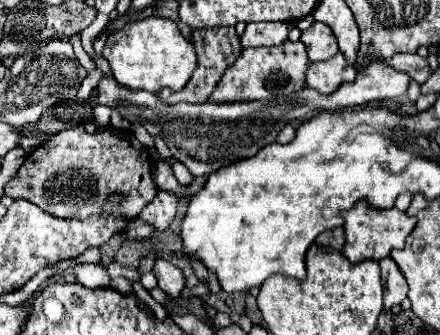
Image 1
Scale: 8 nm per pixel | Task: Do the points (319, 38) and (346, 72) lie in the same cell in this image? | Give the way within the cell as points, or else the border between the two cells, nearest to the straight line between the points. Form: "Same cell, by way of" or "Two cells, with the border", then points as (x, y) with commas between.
Two cells, with the border (309, 63), (328, 61), (332, 56), (335, 56), (339, 51)

